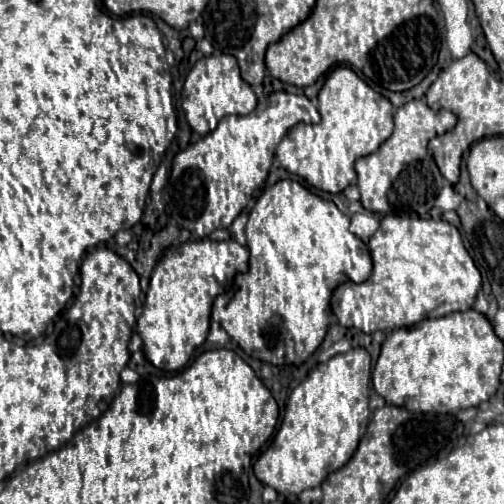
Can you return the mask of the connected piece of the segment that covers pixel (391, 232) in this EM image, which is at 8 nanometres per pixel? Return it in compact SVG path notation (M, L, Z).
M387 214L367 246L373 258L371 276L361 284L351 280L339 284L331 296L331 310L341 326L355 326L367 334L375 330L389 332L473 306L481 288L481 274L453 224Z

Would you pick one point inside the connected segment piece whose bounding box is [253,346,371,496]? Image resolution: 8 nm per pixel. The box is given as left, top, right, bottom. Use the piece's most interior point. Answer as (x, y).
(326, 415)

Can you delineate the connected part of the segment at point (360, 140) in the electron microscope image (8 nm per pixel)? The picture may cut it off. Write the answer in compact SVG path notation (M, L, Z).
M337 66L319 90L319 124L295 124L279 142L277 158L285 170L303 178L309 186L339 194L357 180L353 162L375 152L393 132L391 102L365 84L349 66Z

